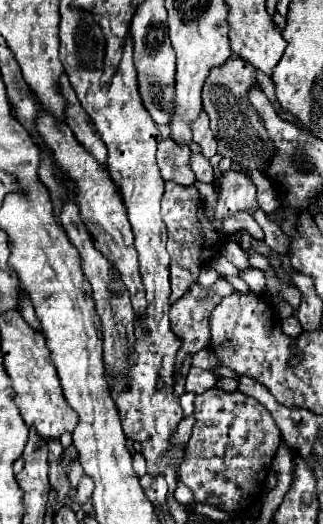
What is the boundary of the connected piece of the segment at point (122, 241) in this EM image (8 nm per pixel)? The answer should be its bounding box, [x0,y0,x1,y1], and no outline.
[36,109,146,319]

